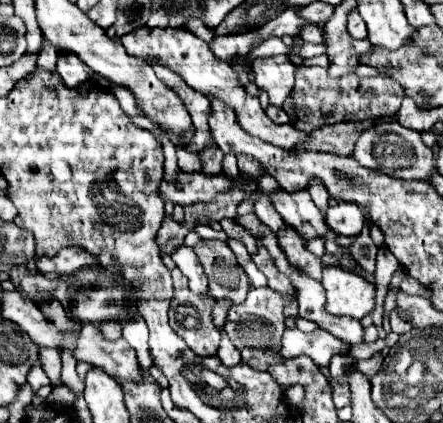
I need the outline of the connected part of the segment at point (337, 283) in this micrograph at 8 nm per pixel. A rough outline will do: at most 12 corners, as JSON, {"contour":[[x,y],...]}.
{"contour":[[324,270],[326,310],[362,320],[376,306],[374,284]]}

